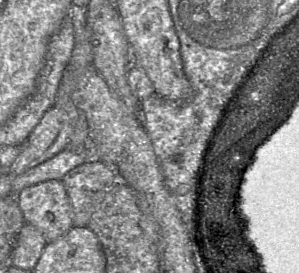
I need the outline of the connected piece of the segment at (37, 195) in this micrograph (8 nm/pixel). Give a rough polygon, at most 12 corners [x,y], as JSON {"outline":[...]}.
{"outline":[[61,180],[18,194],[25,223],[48,243],[72,227]]}

